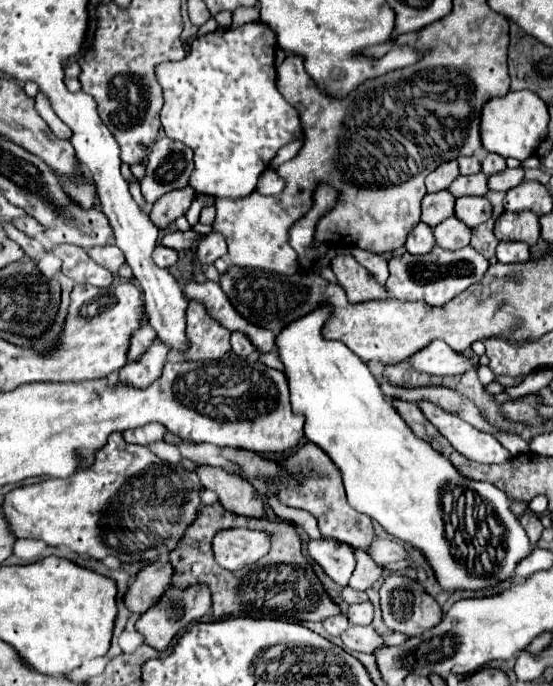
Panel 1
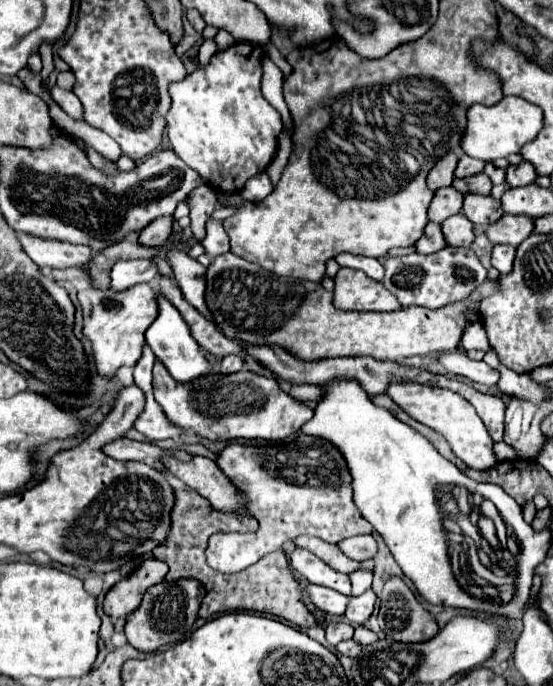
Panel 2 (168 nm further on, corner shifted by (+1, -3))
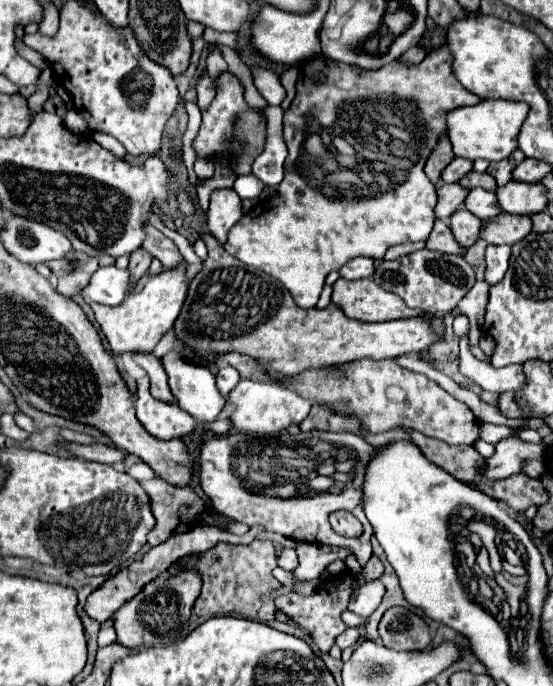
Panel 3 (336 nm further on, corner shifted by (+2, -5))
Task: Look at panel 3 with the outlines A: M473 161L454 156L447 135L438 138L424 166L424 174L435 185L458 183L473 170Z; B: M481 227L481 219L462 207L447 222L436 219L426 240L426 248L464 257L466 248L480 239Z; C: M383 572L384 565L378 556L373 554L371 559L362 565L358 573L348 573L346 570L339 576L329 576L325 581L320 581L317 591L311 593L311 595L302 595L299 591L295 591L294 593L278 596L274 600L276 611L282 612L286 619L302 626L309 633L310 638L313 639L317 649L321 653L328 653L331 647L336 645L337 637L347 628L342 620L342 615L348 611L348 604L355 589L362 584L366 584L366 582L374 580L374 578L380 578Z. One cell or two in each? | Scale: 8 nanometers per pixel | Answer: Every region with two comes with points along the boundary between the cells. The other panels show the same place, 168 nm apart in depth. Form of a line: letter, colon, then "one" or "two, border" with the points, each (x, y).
A: two, border (455, 156), (440, 172), (440, 180), (442, 182)
B: two, border (447, 222), (452, 236), (465, 248)
C: one

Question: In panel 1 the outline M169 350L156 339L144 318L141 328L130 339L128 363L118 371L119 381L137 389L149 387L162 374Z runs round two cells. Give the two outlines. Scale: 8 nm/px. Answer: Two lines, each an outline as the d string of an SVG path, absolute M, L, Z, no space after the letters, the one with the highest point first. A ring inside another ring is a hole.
M144 318L141 328L130 339L128 362L139 362L155 338L155 331L148 326L148 319Z
M155 338L139 362L128 362L118 371L118 383L137 389L149 387L161 376L168 355L168 347Z

